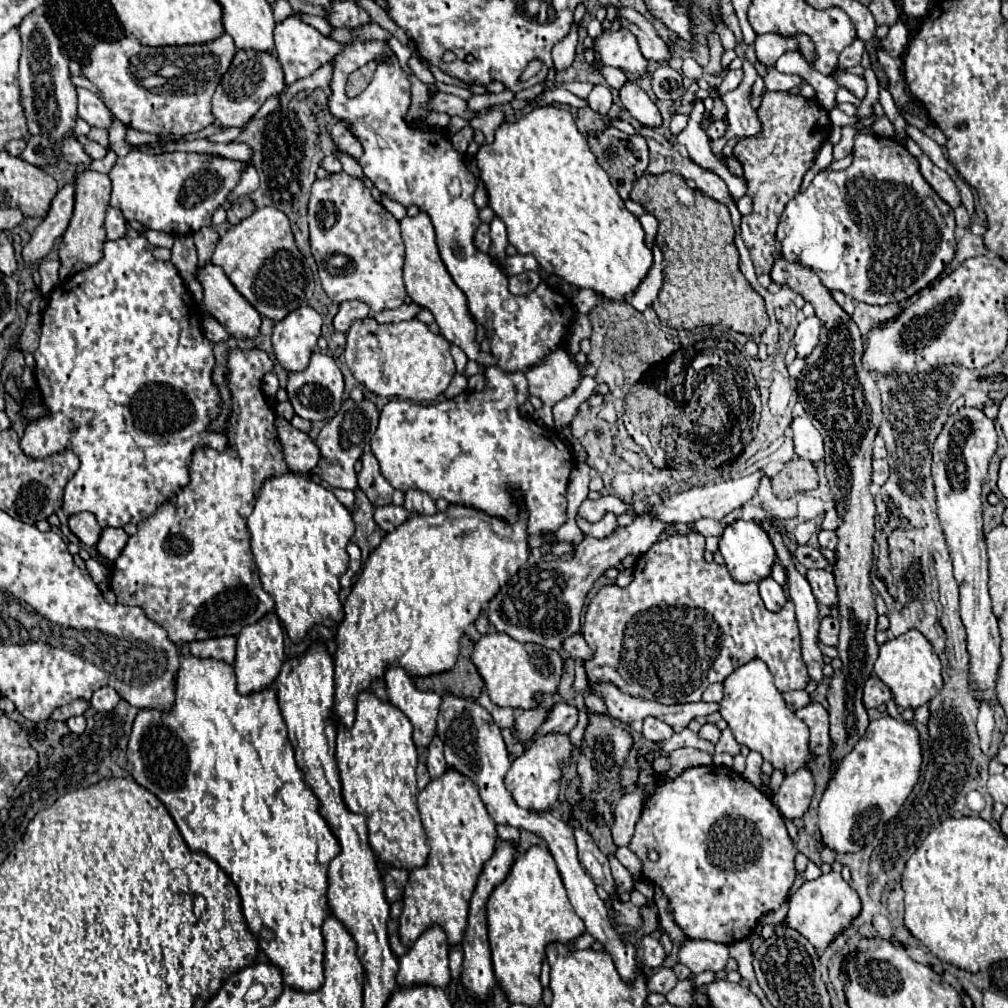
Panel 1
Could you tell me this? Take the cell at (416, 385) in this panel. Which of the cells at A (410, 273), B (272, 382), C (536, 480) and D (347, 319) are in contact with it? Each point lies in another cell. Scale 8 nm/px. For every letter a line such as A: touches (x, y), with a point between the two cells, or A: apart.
A: touches (445, 338)
B: apart
C: touches (415, 401)
D: touches (356, 321)

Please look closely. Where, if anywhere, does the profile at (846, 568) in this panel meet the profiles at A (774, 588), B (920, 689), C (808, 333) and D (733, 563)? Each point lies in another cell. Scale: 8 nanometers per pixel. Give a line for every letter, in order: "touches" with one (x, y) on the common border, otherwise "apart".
A: apart
B: touches (876, 659)
C: touches (819, 334)
D: apart

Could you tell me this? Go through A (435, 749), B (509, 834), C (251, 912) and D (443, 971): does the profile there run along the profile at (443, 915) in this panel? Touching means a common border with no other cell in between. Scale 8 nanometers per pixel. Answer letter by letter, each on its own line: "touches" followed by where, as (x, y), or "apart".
A: touches (441, 774)
B: touches (496, 832)
C: apart
D: touches (430, 927)

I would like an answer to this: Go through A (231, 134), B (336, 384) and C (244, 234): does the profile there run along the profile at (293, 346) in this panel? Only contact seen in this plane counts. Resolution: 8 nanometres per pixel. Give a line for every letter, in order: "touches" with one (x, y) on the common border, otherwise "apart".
A: apart
B: touches (306, 365)
C: touches (292, 310)

